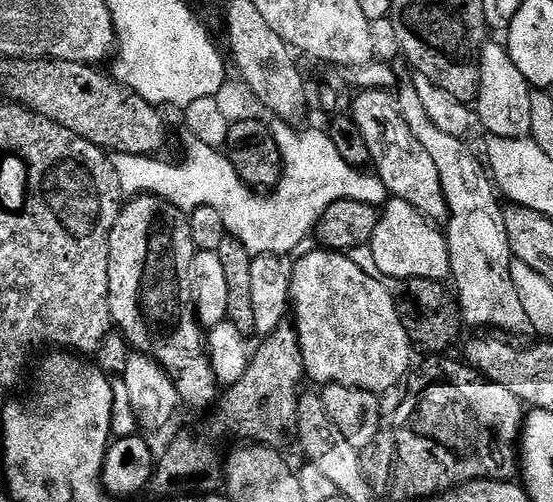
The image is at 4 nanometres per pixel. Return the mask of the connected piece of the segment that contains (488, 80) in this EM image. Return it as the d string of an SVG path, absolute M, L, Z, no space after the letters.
M488 40L479 48L477 55L479 68L479 102L475 104L475 114L479 118L488 135L503 139L526 139L532 132L533 114L531 108L531 87L521 72L512 62L510 54L502 43Z

